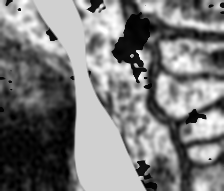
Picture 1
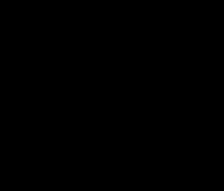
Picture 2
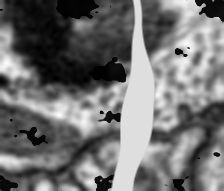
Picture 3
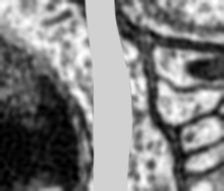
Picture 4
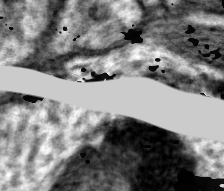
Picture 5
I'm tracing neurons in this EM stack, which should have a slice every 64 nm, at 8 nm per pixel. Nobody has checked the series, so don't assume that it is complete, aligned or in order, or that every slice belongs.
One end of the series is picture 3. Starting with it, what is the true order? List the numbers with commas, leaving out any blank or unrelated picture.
3, 5, 1, 4

